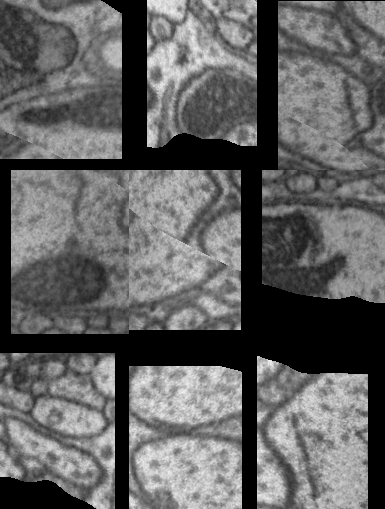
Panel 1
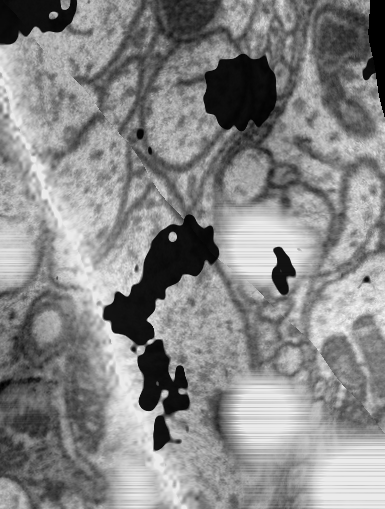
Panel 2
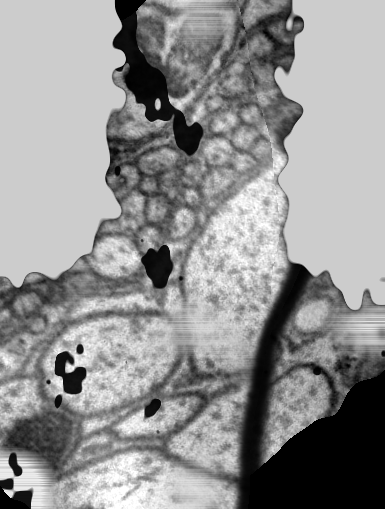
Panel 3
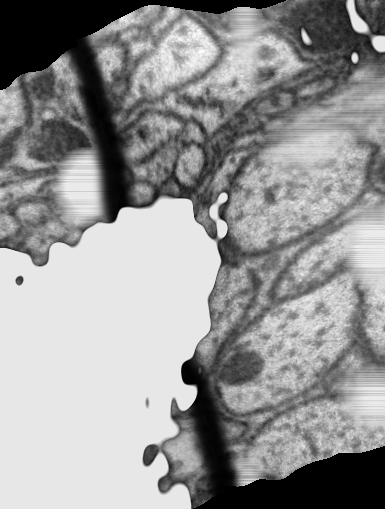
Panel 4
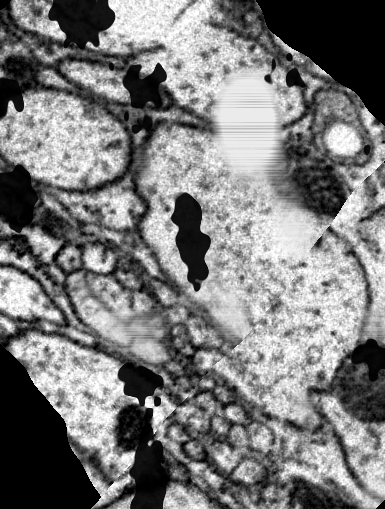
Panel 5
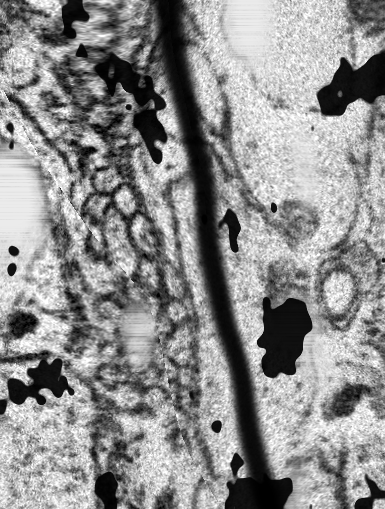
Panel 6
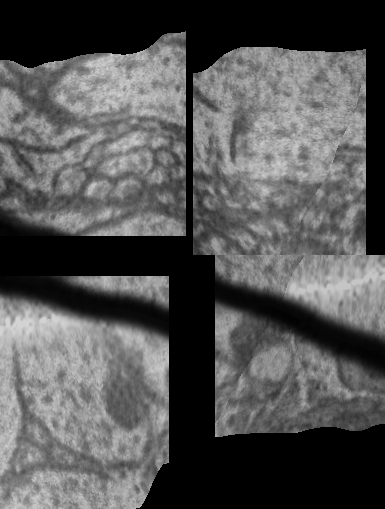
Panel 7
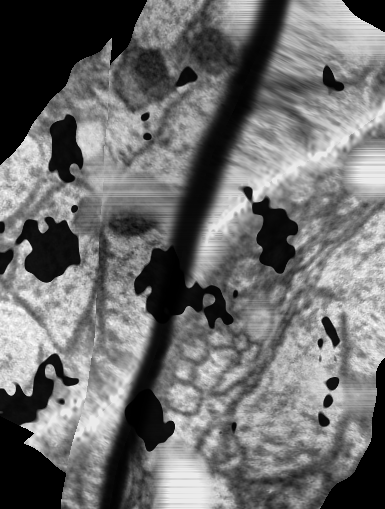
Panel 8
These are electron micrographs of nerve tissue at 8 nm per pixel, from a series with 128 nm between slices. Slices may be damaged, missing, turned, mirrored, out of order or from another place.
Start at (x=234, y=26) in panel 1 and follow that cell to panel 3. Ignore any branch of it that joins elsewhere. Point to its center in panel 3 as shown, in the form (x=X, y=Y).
(x=25, y=301)

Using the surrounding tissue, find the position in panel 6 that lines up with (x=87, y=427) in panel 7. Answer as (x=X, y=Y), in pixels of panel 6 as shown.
(x=329, y=180)

